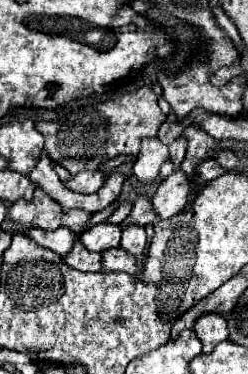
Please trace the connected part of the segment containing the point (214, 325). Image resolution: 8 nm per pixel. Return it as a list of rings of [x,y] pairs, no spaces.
[[[203,314],[193,328],[203,342],[203,352],[211,352],[215,344],[227,340],[227,320],[219,314]]]

